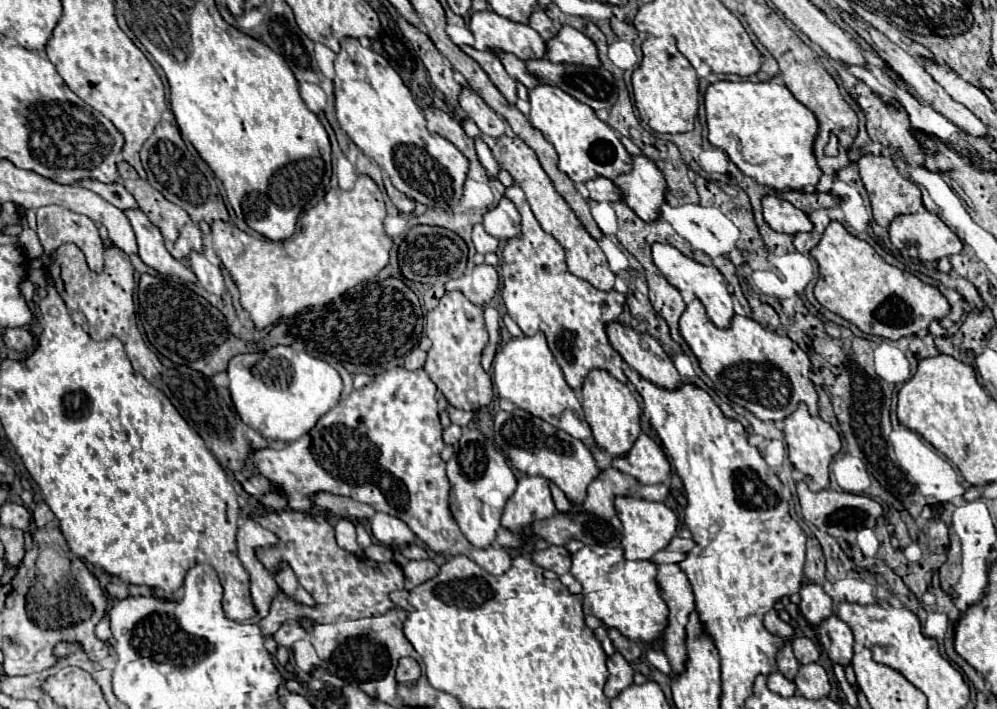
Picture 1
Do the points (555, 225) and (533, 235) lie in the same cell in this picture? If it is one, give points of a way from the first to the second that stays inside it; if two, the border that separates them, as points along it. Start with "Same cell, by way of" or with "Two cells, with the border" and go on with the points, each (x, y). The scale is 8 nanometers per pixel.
Two cells, with the border (525, 196), (541, 228), (547, 234), (551, 234), (563, 247), (567, 264)

